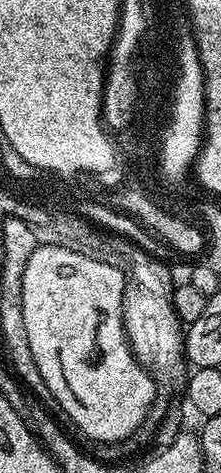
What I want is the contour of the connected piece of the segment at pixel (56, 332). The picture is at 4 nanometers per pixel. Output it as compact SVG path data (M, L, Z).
M42 244L36 245L33 256L29 256L29 264L25 264L25 276L23 277L23 283L21 284L21 308L23 309L23 315L25 316L25 331L26 335L29 336L29 349L33 352L33 358L37 362L37 372L41 372L41 380L45 380L45 388L49 388L49 391L56 397L57 402L64 409L66 414L66 421L72 422L81 433L87 438L92 438L92 443L112 443L112 442L123 442L126 438L134 435L135 429L146 420L146 413L149 412L150 405L153 404L155 396L155 381L151 379L150 374L144 370L143 365L137 361L134 354L131 352L131 346L127 342L127 334L123 330L123 284L124 284L123 271L118 266L110 266L105 264L101 260L91 259L87 255L81 255L78 252L69 251L68 248L45 246Z

